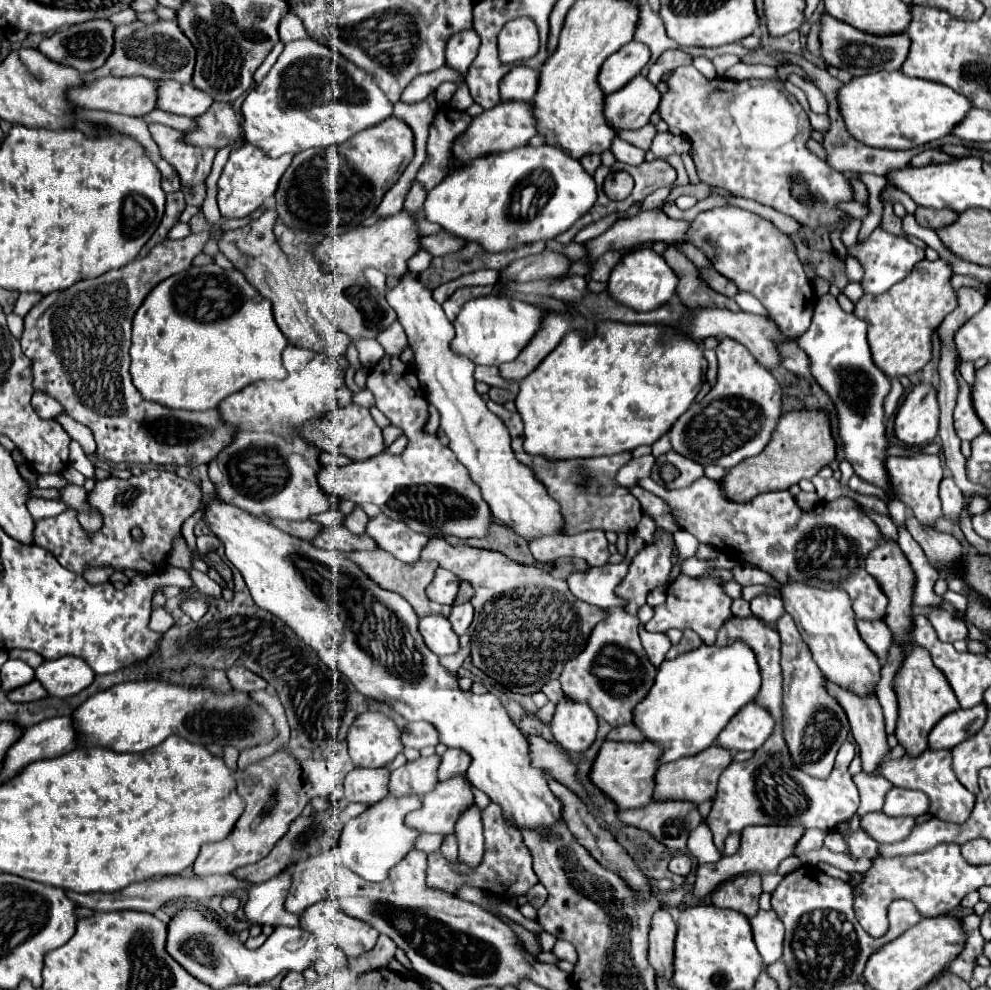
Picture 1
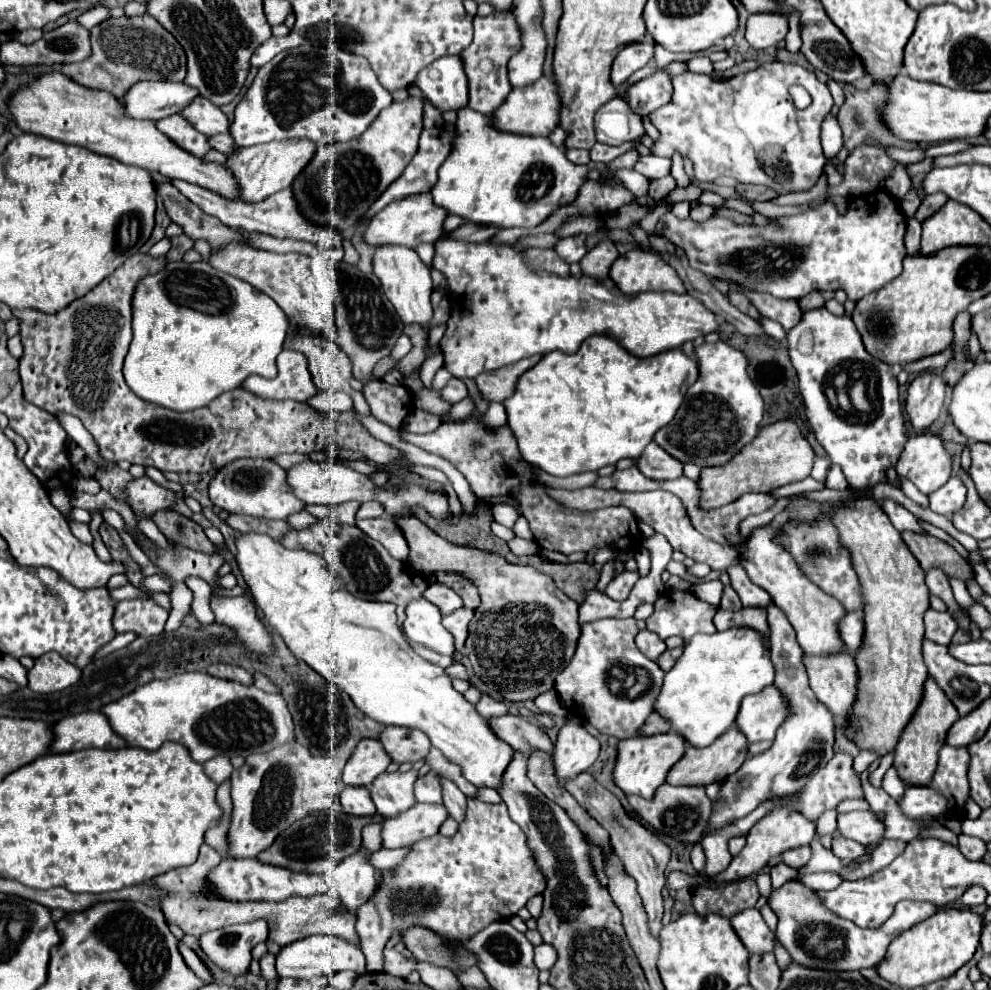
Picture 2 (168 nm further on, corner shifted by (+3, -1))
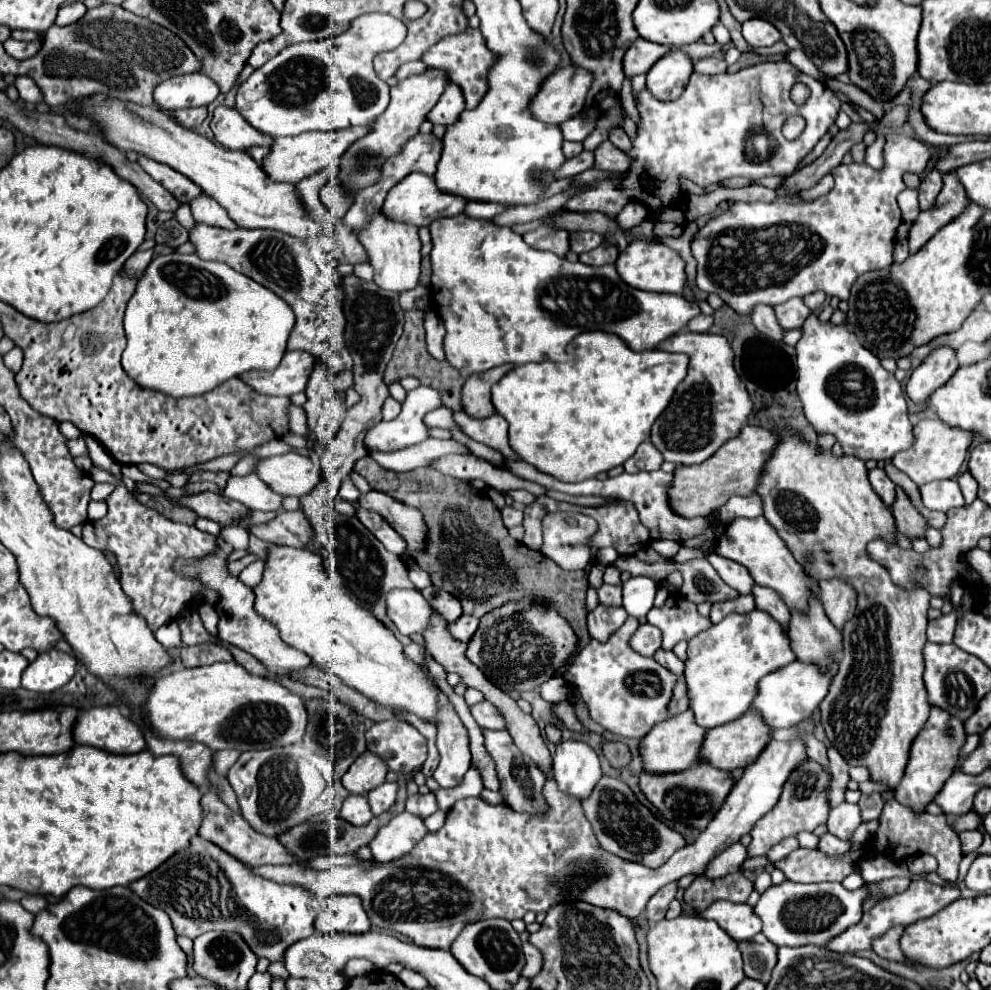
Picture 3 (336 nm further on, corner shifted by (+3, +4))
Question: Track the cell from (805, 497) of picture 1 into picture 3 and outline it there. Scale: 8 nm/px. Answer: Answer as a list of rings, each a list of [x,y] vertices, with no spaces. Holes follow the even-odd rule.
[[[764,517],[734,519],[728,525],[726,533],[722,537],[718,537],[716,553],[744,565],[750,571],[752,579],[760,587],[774,589],[782,597],[782,601],[788,605],[790,611],[798,609],[798,611],[806,613],[806,607],[810,605],[808,603],[810,595],[818,593],[818,583],[812,581],[810,575],[806,575],[802,565],[794,559],[794,555],[786,547],[784,539],[778,535],[778,531],[774,531],[774,527],[770,527],[770,523]]]

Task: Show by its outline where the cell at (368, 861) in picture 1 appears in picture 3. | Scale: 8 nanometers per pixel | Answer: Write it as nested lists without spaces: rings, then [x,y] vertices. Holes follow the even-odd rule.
[[[332,895],[328,897],[328,909],[316,919],[316,931],[334,933],[364,933],[370,929],[362,901],[356,895]]]

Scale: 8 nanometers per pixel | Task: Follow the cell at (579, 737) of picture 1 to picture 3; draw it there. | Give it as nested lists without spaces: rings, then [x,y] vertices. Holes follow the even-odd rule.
[[[562,741],[554,753],[554,781],[560,791],[584,799],[602,777],[598,753],[582,741]]]

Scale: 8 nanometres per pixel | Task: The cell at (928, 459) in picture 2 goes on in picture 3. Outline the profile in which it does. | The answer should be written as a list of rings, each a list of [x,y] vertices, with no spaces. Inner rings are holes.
[[[920,421],[914,427],[914,435],[916,435],[916,443],[914,447],[900,451],[898,455],[894,455],[892,463],[894,467],[898,467],[900,471],[904,471],[906,475],[910,475],[910,479],[916,485],[924,485],[928,481],[934,479],[952,479],[960,473],[960,465],[966,459],[966,451],[974,439],[972,433],[962,431],[962,429],[954,429],[942,421]]]

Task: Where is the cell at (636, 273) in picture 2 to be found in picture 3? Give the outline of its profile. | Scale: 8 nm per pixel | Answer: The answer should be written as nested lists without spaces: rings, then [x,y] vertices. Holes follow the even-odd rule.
[[[632,241],[624,251],[620,251],[616,259],[616,271],[630,287],[646,289],[646,291],[658,291],[658,293],[682,293],[686,285],[686,273],[684,273],[684,261],[676,251],[662,243],[642,243]]]

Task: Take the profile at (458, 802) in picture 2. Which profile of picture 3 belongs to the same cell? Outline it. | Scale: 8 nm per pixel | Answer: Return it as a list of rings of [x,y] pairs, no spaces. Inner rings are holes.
[[[440,693],[440,715],[438,715],[438,751],[440,751],[440,765],[434,771],[434,779],[440,787],[450,789],[458,785],[464,773],[470,767],[470,747],[468,747],[468,733],[454,713],[448,697]]]

